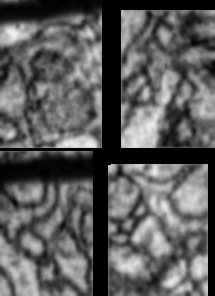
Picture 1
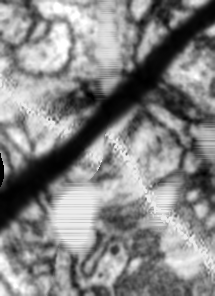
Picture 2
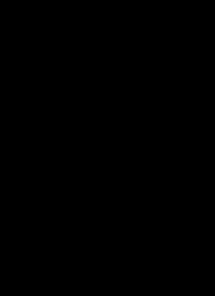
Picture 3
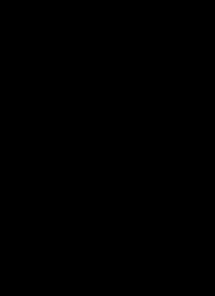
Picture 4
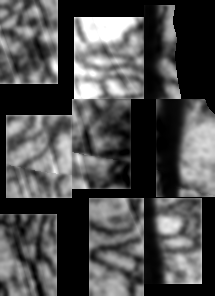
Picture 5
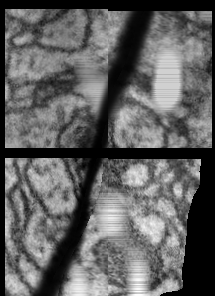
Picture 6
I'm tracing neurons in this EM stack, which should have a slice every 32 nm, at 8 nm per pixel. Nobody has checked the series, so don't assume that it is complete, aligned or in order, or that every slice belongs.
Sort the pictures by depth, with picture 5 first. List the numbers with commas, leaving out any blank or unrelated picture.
5, 1, 6, 2

